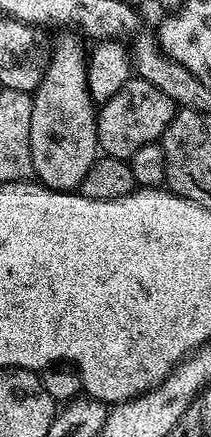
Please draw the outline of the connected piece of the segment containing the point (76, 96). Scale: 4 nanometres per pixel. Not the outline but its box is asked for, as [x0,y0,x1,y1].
[29,34,100,192]

